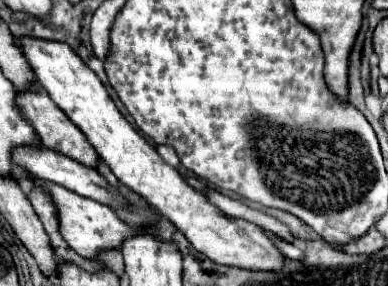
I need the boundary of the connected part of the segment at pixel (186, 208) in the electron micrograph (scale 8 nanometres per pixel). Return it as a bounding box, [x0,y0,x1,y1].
[19,36,283,270]

